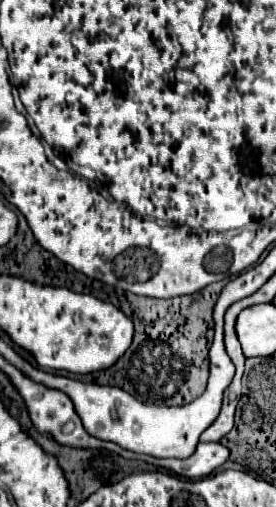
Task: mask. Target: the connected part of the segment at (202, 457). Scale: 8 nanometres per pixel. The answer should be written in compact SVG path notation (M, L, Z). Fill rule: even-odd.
M199 443L197 451L187 459L151 459L153 465L165 467L177 475L199 479L211 475L229 459L229 451L221 443Z

